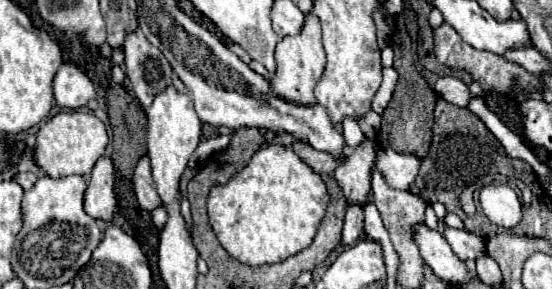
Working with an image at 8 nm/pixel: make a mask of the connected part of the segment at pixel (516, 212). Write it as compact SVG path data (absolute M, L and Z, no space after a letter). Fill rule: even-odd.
M505 184L484 186L479 193L479 203L483 213L495 225L501 225L505 229L513 229L523 215L523 207L517 193Z

